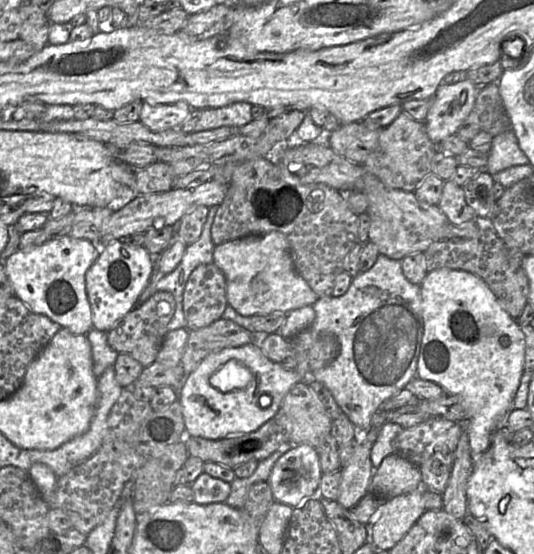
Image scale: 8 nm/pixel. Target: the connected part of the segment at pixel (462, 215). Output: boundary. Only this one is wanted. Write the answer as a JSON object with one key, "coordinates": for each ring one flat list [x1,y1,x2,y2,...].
{"coordinates":[[452,180,444,182,438,208,453,225,460,225,475,219,475,213,465,201,463,188]]}

